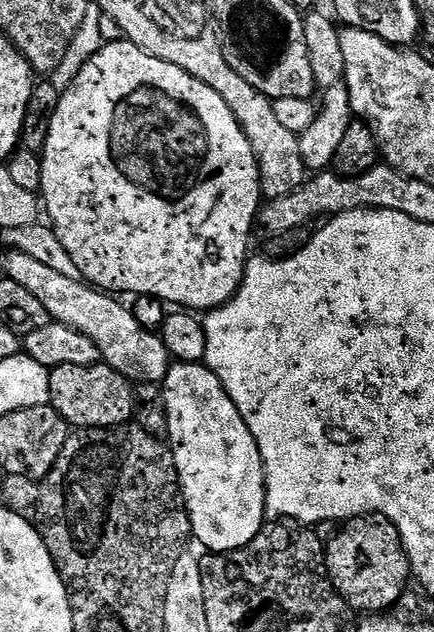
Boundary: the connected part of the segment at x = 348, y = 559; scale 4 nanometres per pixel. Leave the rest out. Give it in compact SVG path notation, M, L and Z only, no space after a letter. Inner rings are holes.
M355 516L341 525L342 528L325 545L326 573L334 588L358 614L381 614L394 607L407 595L406 583L411 583L410 559L402 545L400 534L392 522L383 516Z

